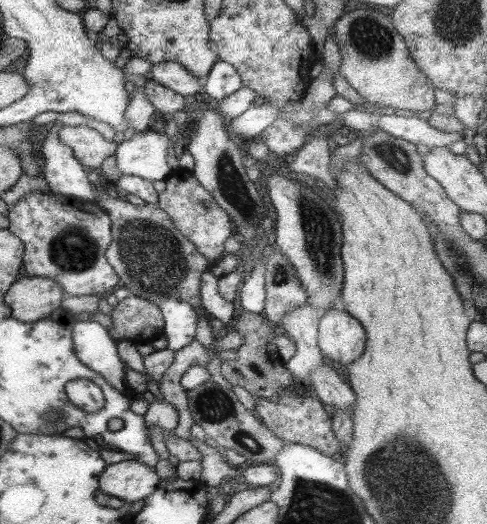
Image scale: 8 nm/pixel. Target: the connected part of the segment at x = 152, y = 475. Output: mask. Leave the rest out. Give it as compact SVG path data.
M132 460L105 465L97 489L110 497L121 499L124 508L127 508L127 505L154 493L160 484L154 469Z

